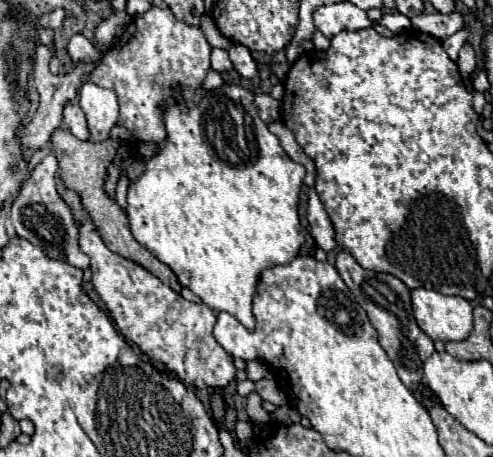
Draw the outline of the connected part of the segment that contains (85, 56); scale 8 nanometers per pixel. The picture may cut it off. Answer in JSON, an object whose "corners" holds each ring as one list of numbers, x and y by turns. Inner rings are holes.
{"corners":[[77,35,77,39,71,39,67,43,67,53,73,61,99,61,101,59,101,55,93,47,93,43,89,39,85,39,83,35]]}

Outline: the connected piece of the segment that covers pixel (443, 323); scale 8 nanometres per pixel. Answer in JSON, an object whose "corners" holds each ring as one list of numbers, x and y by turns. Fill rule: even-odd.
{"corners":[[423,287,411,291,413,317,433,341,463,341,473,329,471,303,463,297,449,297]]}

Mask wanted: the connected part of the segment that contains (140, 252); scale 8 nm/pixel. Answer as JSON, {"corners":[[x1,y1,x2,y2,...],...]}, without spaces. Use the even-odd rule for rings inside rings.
{"corners":[[55,129,53,135,51,135,51,149,59,161,59,177,63,179,65,187,73,189,79,193,81,197,81,205,83,209,89,213,93,225,97,227,101,239,105,241,105,245,113,251,113,253,119,253,127,259,133,259,135,263,143,265,145,269,149,269,153,275,157,275,161,281,165,281,167,285,171,285,175,291,179,291,179,283,177,283,177,277,175,273,165,265,161,263,147,247,143,247,141,243,135,241,135,237,131,235,131,229,129,229,129,221,127,221,127,215,123,213,123,209,107,197,107,193,103,191,103,181,107,177,107,165,111,163,111,159,115,157,117,153,117,141,103,141,103,143,93,143,93,141,81,141,77,137,73,137,67,129]]}

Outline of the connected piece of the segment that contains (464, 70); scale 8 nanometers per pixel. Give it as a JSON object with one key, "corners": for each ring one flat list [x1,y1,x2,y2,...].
{"corners":[[465,43,461,47,461,51,459,51,459,61,457,61,457,67,459,67,463,79,467,79,473,73,475,65,477,65,475,63,475,51,473,51,473,47,469,43]]}

